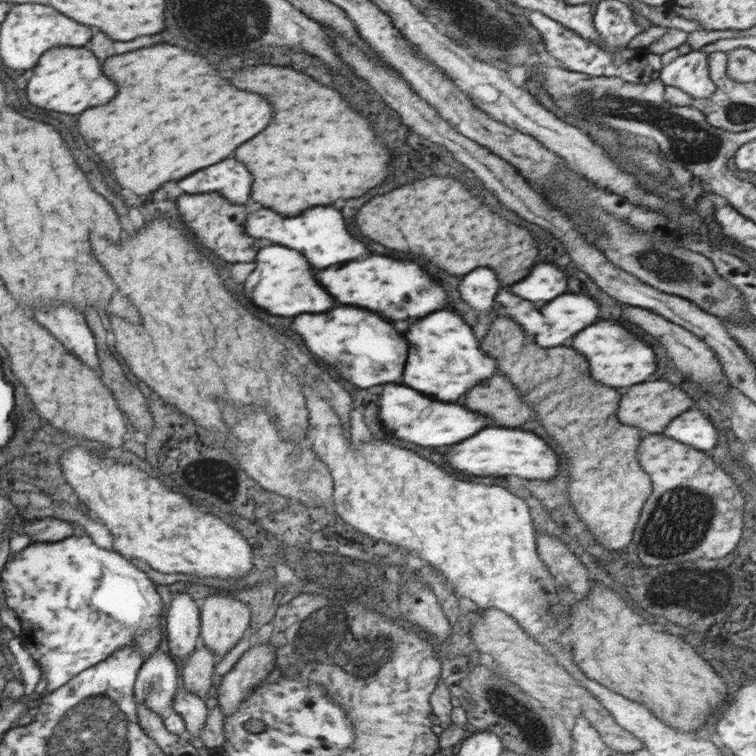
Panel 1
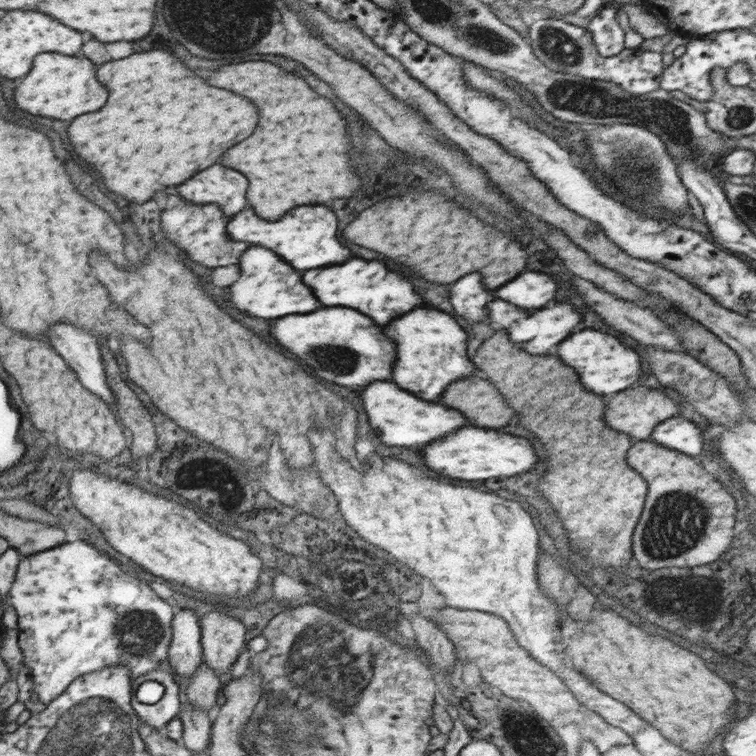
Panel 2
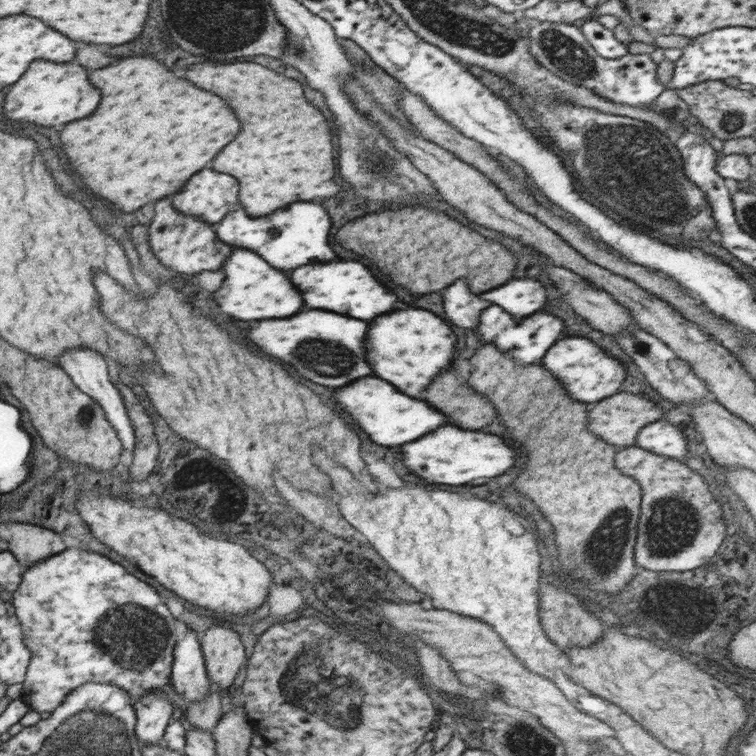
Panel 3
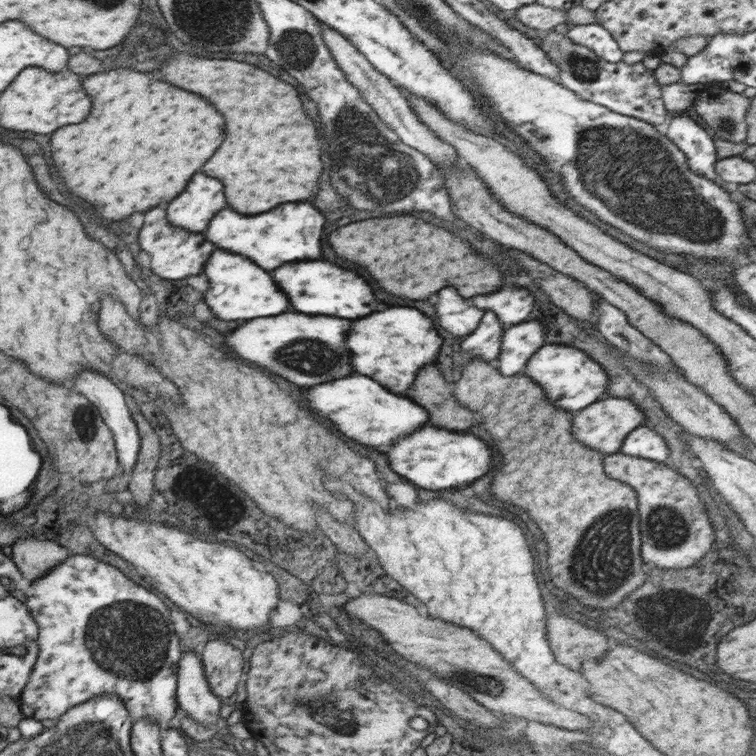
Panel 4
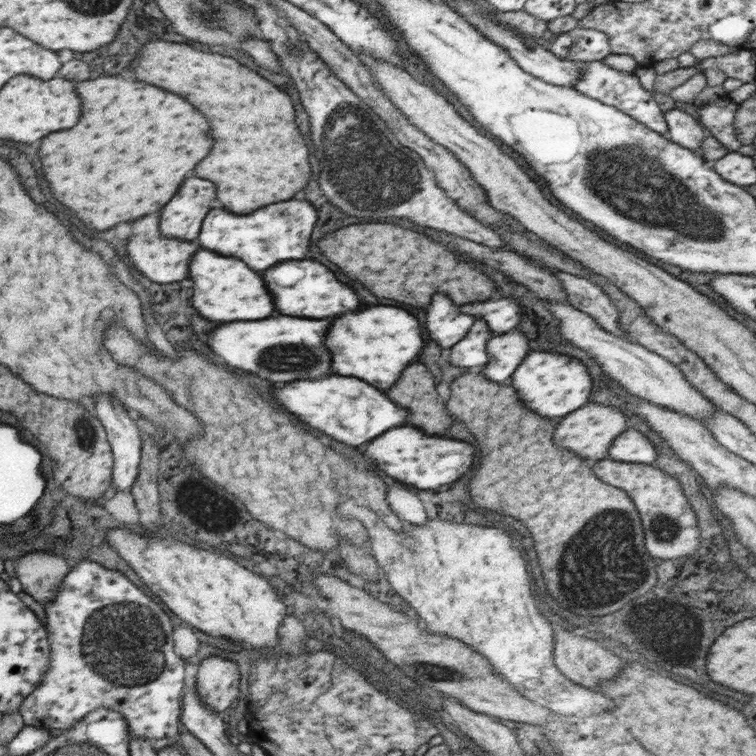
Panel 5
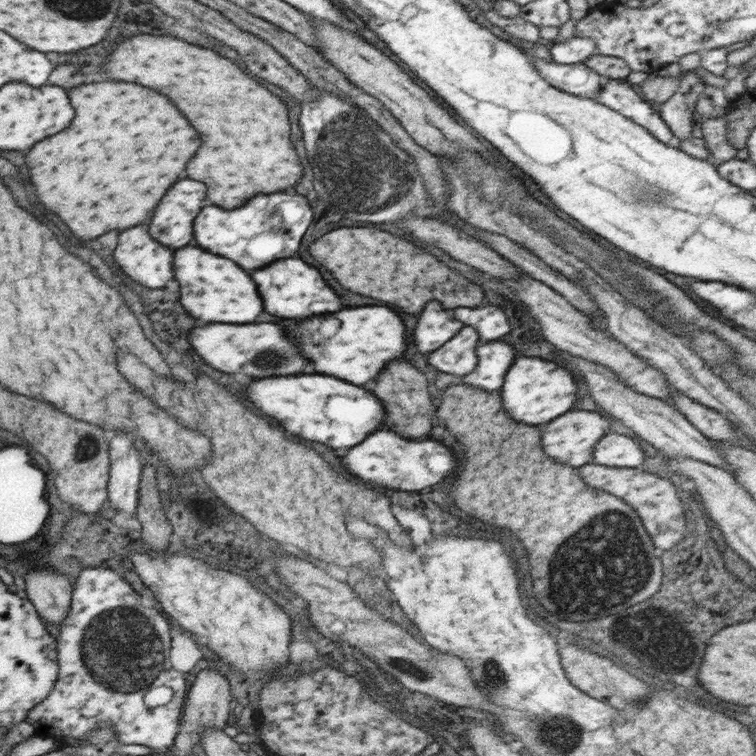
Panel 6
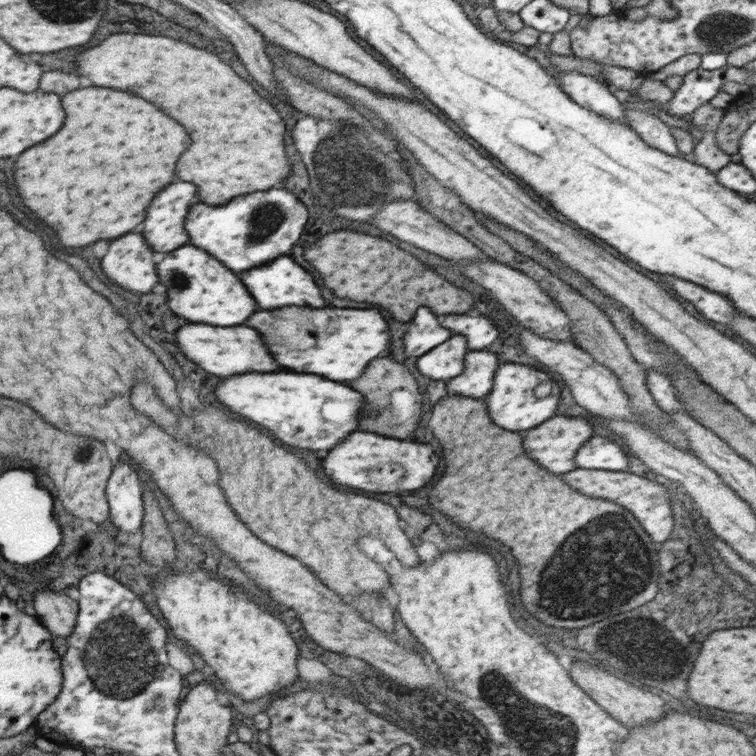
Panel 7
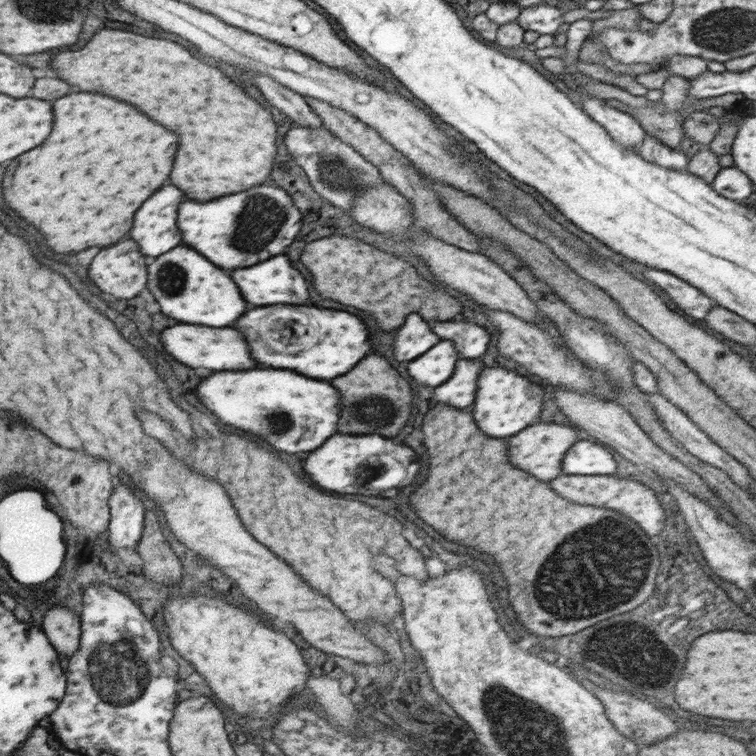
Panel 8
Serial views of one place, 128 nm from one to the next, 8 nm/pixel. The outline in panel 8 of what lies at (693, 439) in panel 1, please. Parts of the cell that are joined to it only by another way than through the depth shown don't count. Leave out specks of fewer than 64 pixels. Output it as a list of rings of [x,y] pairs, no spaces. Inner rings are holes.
[[[577,441],[562,458],[562,472],[571,475],[614,475],[619,473],[619,457],[595,441]]]

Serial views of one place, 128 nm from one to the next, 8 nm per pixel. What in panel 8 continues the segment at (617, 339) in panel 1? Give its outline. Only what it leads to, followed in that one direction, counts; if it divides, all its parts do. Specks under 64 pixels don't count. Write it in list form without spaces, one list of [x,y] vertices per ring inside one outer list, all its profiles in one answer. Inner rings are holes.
[[[501,367],[484,368],[476,386],[476,401],[472,404],[472,418],[478,429],[492,438],[519,434],[540,418],[546,390],[543,382],[529,380],[514,370]]]

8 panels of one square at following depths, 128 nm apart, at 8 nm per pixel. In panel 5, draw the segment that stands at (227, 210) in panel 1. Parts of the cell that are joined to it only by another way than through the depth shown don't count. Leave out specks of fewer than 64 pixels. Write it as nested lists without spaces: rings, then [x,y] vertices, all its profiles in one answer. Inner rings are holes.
[[[150,214],[148,218],[140,218],[134,224],[132,238],[128,242],[128,256],[135,267],[154,282],[180,282],[188,278],[190,272],[190,260],[194,260],[194,254],[201,246],[192,241],[180,238],[170,238],[160,230],[160,214]]]

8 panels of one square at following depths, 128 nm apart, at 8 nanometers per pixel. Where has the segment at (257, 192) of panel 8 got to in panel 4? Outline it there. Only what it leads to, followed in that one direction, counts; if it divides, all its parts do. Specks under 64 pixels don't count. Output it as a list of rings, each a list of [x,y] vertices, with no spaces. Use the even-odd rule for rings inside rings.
[[[288,202],[258,216],[240,216],[234,210],[222,210],[203,232],[216,242],[217,247],[236,250],[236,254],[244,254],[254,262],[260,262],[264,270],[276,270],[286,262],[322,258],[322,228],[324,216],[312,204]]]

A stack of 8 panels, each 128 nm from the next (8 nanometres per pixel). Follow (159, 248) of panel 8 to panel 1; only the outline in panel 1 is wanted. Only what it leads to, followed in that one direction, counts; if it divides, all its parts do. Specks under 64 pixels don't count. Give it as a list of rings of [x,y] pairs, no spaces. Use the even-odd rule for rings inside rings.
[[[228,158],[224,162],[218,162],[216,166],[210,166],[210,172],[200,170],[200,174],[192,174],[192,178],[180,180],[178,186],[188,194],[220,192],[228,200],[236,204],[244,204],[252,188],[252,174],[244,166],[244,162]],[[208,180],[210,180],[210,188],[208,188]]]

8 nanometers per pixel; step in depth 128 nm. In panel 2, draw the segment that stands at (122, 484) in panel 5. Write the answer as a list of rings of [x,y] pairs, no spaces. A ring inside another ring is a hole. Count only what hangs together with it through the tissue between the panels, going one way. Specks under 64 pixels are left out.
[[[60,322],[60,326],[52,326],[52,334],[48,334],[48,338],[52,346],[60,350],[59,354],[64,354],[62,357],[79,376],[80,383],[88,391],[99,395],[112,410],[118,409],[118,400],[108,386],[98,340],[90,332],[66,322]]]

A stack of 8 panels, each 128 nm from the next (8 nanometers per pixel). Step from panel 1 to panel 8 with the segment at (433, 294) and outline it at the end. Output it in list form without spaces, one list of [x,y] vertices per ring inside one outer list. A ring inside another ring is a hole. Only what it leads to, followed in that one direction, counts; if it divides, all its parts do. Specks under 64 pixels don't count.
[[[276,256],[266,262],[260,262],[256,266],[234,270],[236,282],[240,282],[240,290],[244,290],[244,298],[248,298],[254,306],[270,306],[270,304],[306,304],[310,302],[310,292],[306,278],[292,268],[290,260],[286,256]]]

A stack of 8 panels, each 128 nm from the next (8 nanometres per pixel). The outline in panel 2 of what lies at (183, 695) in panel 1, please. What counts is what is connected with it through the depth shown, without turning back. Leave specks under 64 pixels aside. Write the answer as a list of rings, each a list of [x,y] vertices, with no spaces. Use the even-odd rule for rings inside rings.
[[[198,707],[184,708],[180,711],[184,732],[180,744],[192,751],[208,752],[211,742],[211,725],[208,711]]]

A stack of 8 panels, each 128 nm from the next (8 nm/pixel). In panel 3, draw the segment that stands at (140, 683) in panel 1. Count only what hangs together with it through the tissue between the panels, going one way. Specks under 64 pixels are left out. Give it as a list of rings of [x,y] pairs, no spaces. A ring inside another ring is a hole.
[[[168,691],[153,694],[148,699],[136,700],[136,710],[139,715],[138,735],[140,742],[150,743],[152,745],[162,742],[166,735],[174,706],[168,698]]]

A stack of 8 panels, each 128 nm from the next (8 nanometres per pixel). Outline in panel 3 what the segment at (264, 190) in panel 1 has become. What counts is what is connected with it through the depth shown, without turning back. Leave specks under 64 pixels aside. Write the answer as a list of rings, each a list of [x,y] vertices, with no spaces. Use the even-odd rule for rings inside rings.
[[[254,62],[194,64],[186,72],[186,78],[196,82],[202,90],[224,94],[224,98],[232,102],[236,114],[240,114],[240,122],[244,122],[240,138],[212,162],[212,168],[240,178],[240,202],[248,214],[252,210],[256,218],[268,216],[288,202],[330,198],[340,190],[336,182],[332,128],[326,116],[306,100],[298,80]],[[264,188],[274,188],[278,192],[264,192]]]

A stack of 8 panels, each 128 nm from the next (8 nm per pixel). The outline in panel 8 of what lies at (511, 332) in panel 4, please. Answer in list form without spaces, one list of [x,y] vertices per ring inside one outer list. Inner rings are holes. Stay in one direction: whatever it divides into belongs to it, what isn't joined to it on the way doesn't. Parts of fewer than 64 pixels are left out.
[[[460,358],[456,363],[454,374],[447,381],[432,389],[438,403],[464,409],[476,401],[476,386],[480,374],[486,366],[478,359]]]

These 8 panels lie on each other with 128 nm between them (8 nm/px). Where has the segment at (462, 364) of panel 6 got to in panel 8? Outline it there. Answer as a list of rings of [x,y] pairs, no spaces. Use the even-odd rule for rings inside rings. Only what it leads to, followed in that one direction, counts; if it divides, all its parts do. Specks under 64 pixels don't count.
[[[441,340],[418,360],[408,362],[408,374],[416,382],[426,384],[433,389],[452,377],[459,359],[454,341]]]

